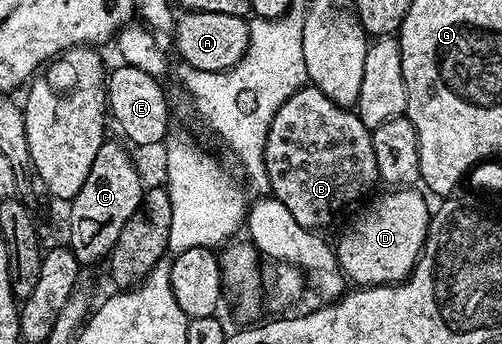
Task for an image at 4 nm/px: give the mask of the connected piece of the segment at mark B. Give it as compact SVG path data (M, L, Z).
M304 86L297 90L277 110L269 126L265 142L266 183L271 184L270 195L280 200L305 228L323 230L323 227L342 210L346 204L359 200L379 180L377 158L373 154L371 141L372 129L367 128L359 117L358 111L337 106L321 90L313 86Z

